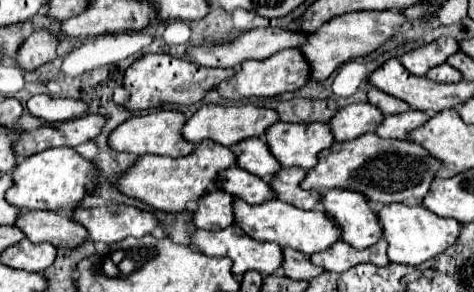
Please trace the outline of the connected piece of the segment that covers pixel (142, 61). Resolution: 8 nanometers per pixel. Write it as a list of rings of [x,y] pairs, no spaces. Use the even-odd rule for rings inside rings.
[[[147,54],[133,62],[123,78],[123,84],[131,90],[129,110],[155,110],[165,104],[195,104],[205,98],[205,94],[233,76],[235,68],[205,68],[185,58],[175,58],[169,54]]]

